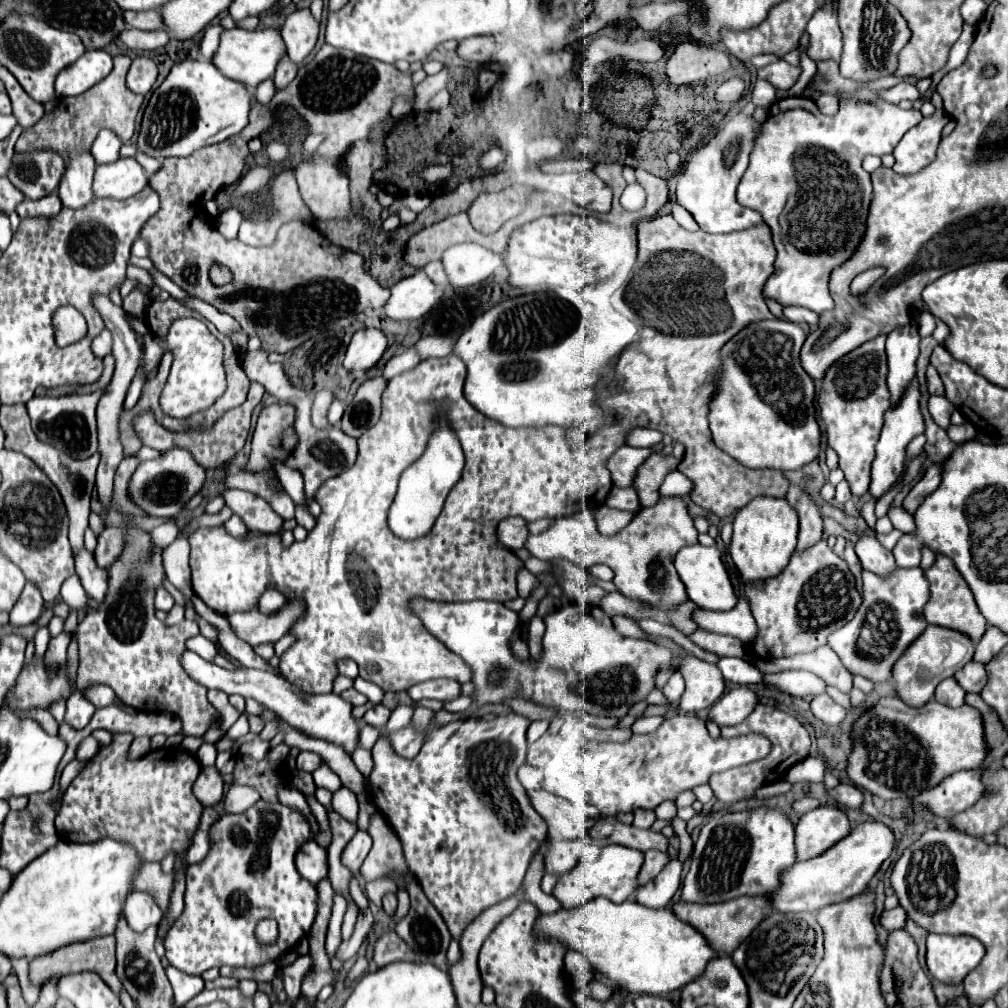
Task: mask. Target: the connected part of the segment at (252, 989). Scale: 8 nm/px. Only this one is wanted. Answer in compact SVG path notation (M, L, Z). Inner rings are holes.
M240 980L238 990L240 990L240 994L244 996L244 1000L252 1000L254 994L256 994L256 990L258 990L258 986L256 986L254 980Z

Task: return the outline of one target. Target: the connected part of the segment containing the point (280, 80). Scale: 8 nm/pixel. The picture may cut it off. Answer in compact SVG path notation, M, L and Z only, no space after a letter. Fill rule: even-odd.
M284 56L284 60L280 62L280 68L276 68L276 74L274 74L274 84L276 84L276 90L282 90L286 88L294 78L296 78L296 64L292 64L288 60L288 56Z

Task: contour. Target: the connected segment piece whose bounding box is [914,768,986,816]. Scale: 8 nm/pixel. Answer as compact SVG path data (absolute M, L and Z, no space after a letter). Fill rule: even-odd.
M974 768L974 770L964 770L964 772L956 772L956 776L948 778L948 780L942 780L936 788L928 790L928 792L922 792L918 798L918 802L930 806L930 810L936 814L936 816L956 816L968 808L972 808L986 792L986 786L982 782L982 774L984 774L984 768Z

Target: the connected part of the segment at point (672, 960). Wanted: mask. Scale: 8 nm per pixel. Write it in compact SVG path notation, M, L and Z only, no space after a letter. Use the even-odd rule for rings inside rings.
M596 898L576 910L544 914L536 922L536 932L566 944L568 950L582 952L594 968L632 994L664 996L698 980L708 962L716 958L710 942L688 922L682 922L670 908L642 908L634 900L612 904Z

